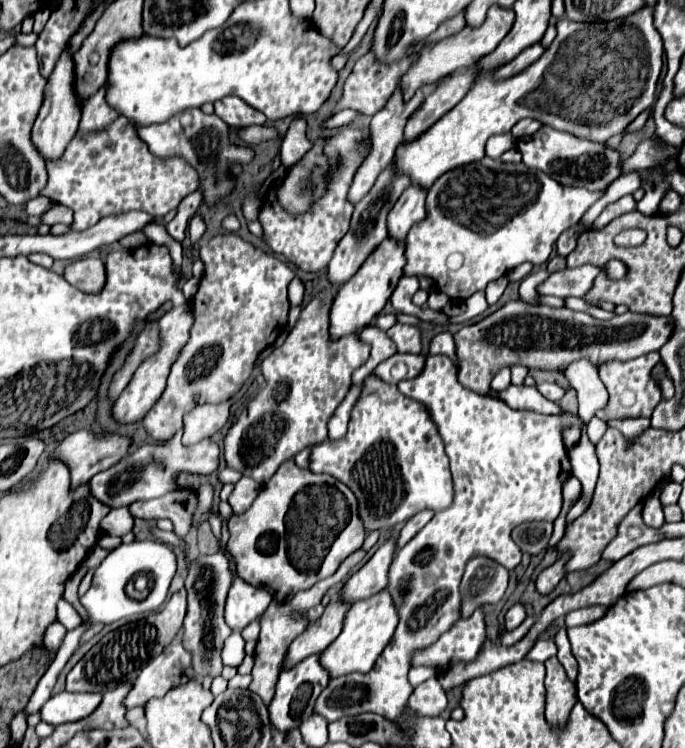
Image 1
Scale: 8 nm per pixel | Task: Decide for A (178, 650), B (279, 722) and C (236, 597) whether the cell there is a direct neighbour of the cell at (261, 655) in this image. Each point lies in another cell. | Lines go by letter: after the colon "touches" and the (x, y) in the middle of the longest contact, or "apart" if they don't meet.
A: apart
B: touches (275, 687)
C: touches (266, 608)

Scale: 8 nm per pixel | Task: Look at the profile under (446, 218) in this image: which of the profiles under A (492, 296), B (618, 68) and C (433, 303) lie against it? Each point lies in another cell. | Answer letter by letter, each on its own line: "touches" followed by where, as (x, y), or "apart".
A: touches (493, 281)
B: touches (454, 168)
C: touches (443, 293)

